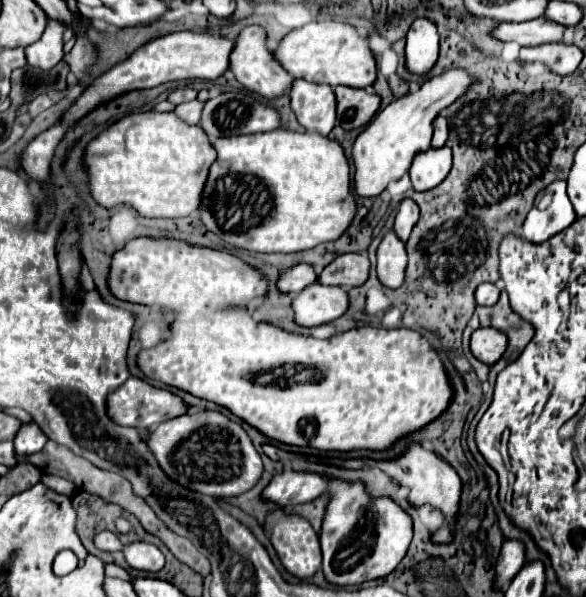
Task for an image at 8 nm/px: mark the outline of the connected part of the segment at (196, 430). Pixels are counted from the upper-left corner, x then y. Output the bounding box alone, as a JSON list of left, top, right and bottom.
[149,410,263,498]

